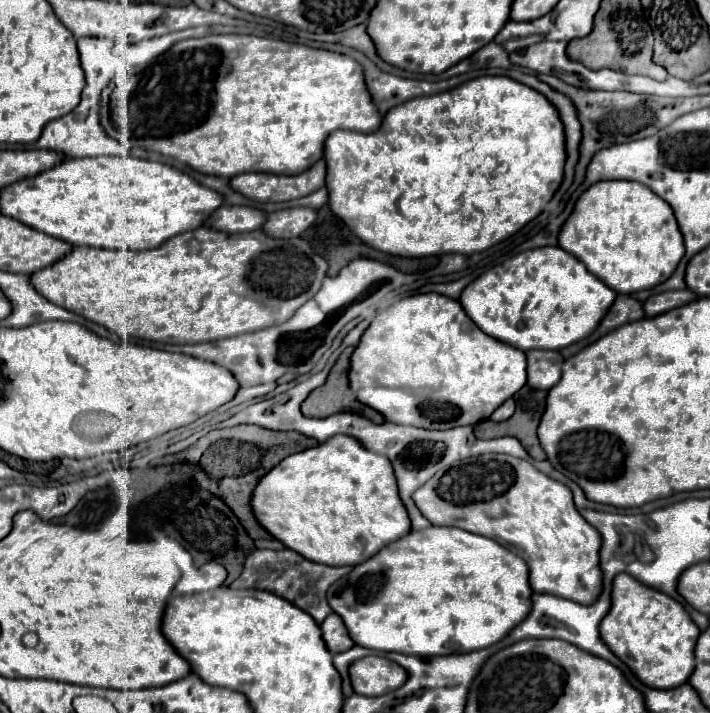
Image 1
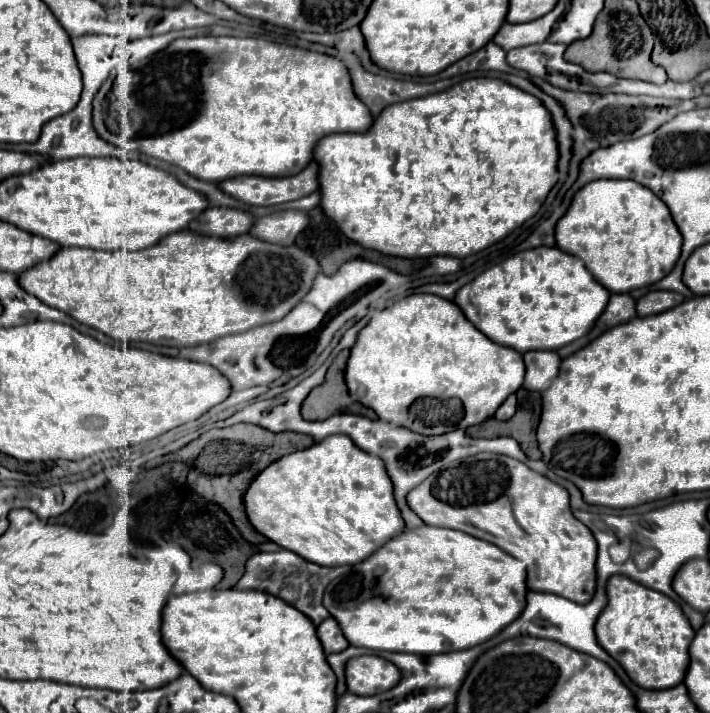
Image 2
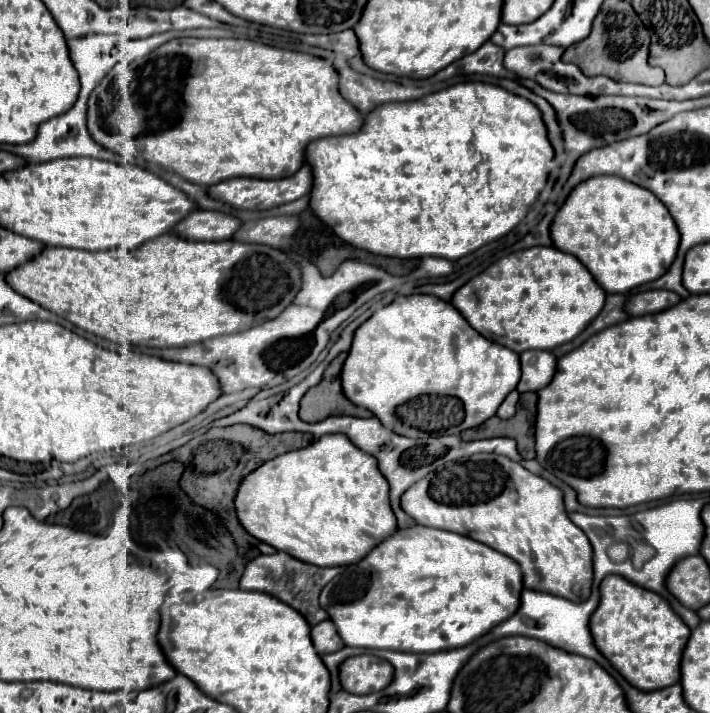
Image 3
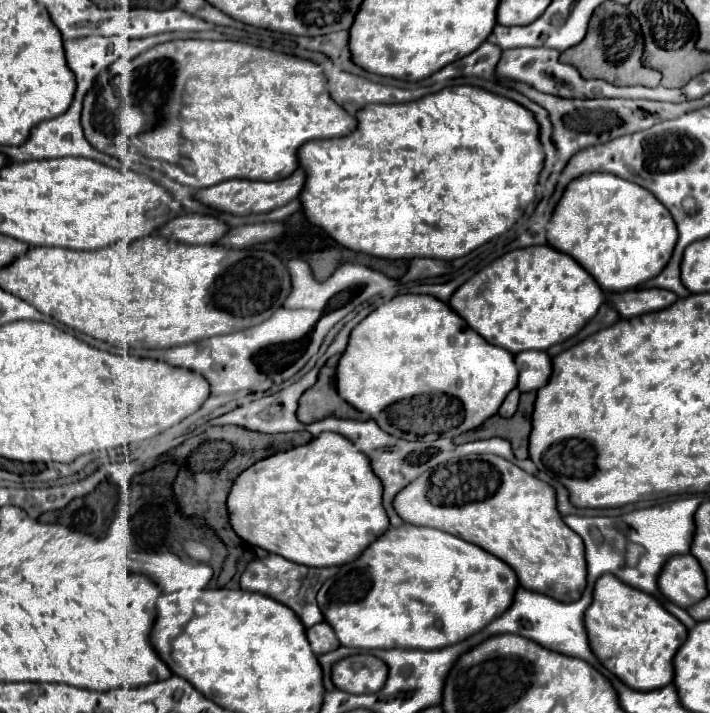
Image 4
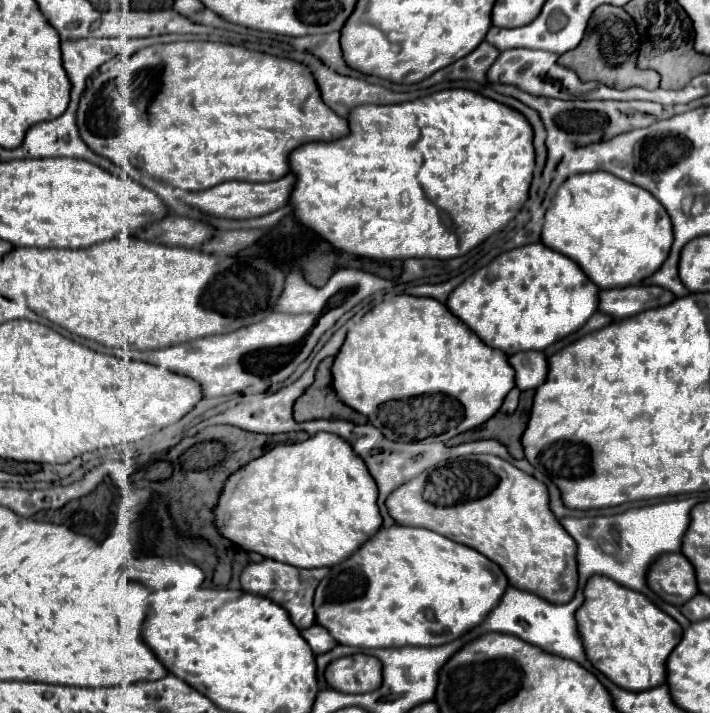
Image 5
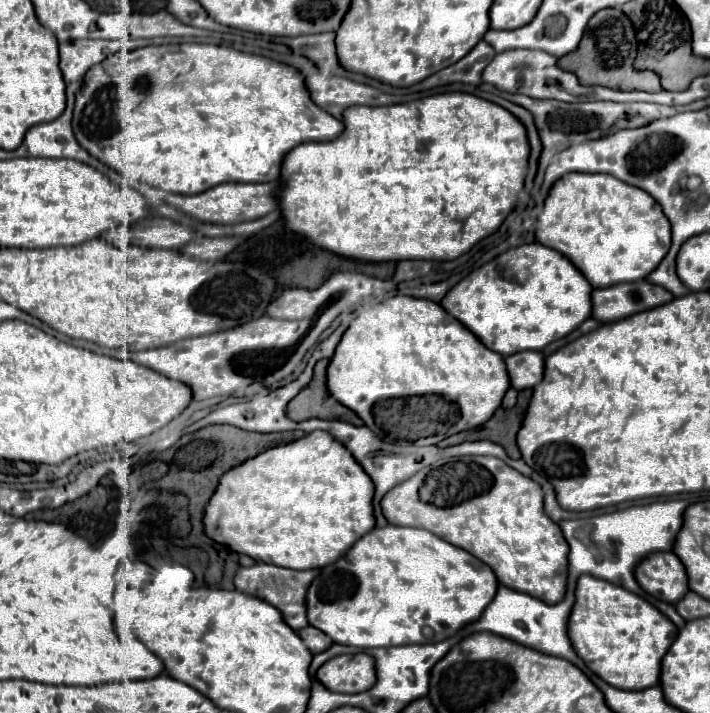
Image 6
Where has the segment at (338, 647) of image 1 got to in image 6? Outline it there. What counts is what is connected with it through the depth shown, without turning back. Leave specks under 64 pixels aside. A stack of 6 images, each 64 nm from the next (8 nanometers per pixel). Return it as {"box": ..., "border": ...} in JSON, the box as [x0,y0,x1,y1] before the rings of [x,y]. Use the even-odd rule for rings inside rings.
{"box":[298,626,332,654],"border":[[[312,626],[302,628],[302,632],[298,632],[298,636],[304,640],[304,644],[308,646],[308,650],[310,650],[312,654],[324,652],[326,648],[332,646],[332,640],[330,640],[326,634],[322,634],[322,632],[318,632],[316,628],[312,628]]]}

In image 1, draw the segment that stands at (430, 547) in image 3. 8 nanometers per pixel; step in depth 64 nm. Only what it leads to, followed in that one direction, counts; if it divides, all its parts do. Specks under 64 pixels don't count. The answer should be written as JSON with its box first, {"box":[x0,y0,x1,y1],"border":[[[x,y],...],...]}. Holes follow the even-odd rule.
{"box":[326,526,530,656],"border":[[[446,526],[412,530],[410,534],[390,542],[366,562],[354,566],[350,574],[336,580],[326,592],[330,608],[342,618],[350,638],[358,646],[414,656],[462,654],[498,642],[528,616],[530,596],[528,568],[520,556],[514,556],[494,540]]]}

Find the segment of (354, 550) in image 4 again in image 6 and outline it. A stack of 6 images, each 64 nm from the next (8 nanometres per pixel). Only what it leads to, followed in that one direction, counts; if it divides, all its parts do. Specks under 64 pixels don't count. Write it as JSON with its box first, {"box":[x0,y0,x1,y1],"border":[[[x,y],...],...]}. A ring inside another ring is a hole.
{"box":[204,430,374,570],"border":[[[314,430],[304,438],[270,448],[226,472],[214,490],[214,498],[204,508],[206,536],[228,546],[236,554],[246,554],[256,562],[270,562],[290,570],[310,570],[332,564],[354,540],[374,528],[372,482],[354,456],[328,432]]]}

